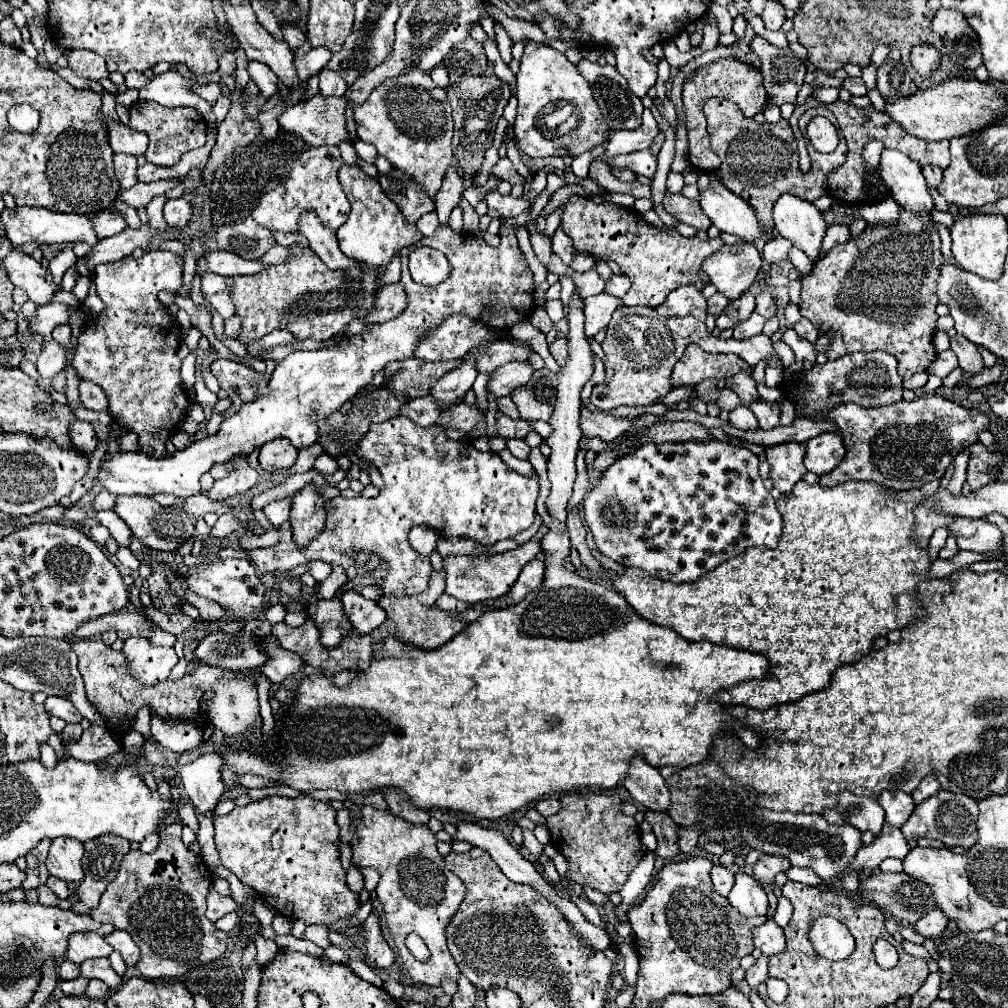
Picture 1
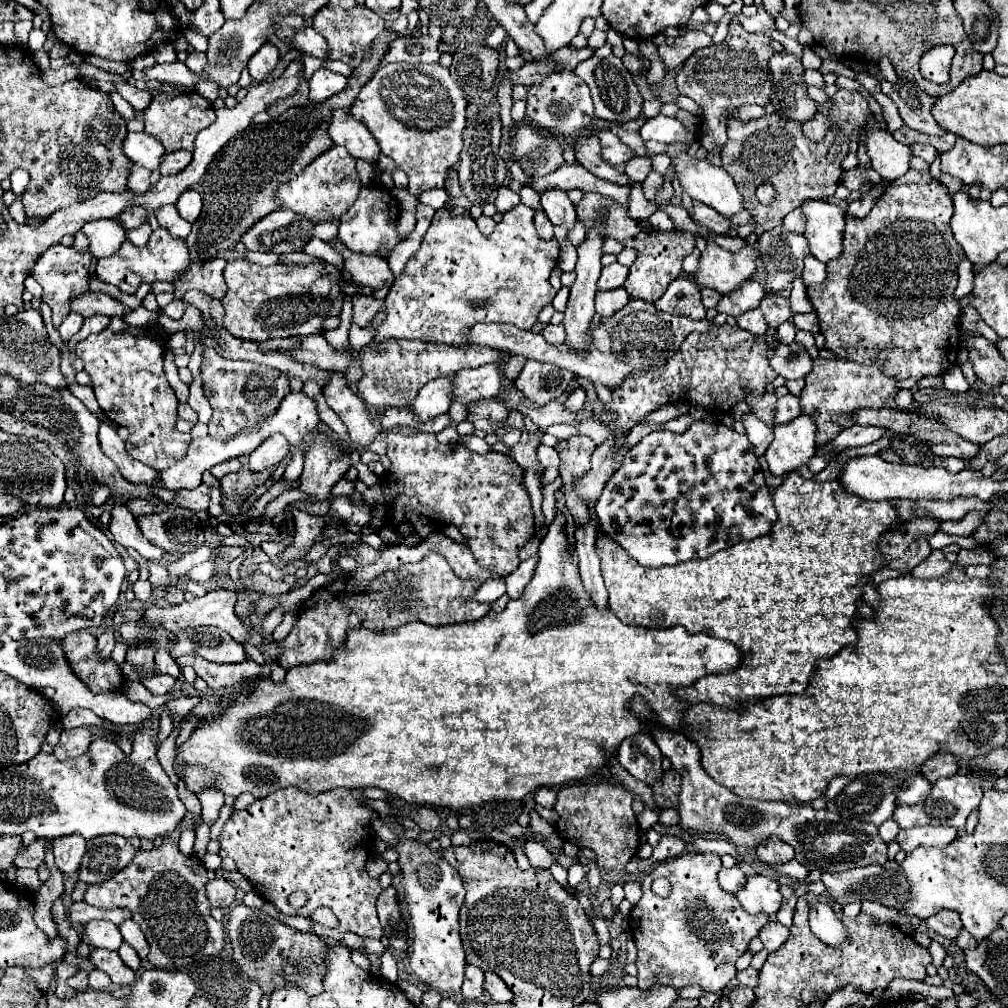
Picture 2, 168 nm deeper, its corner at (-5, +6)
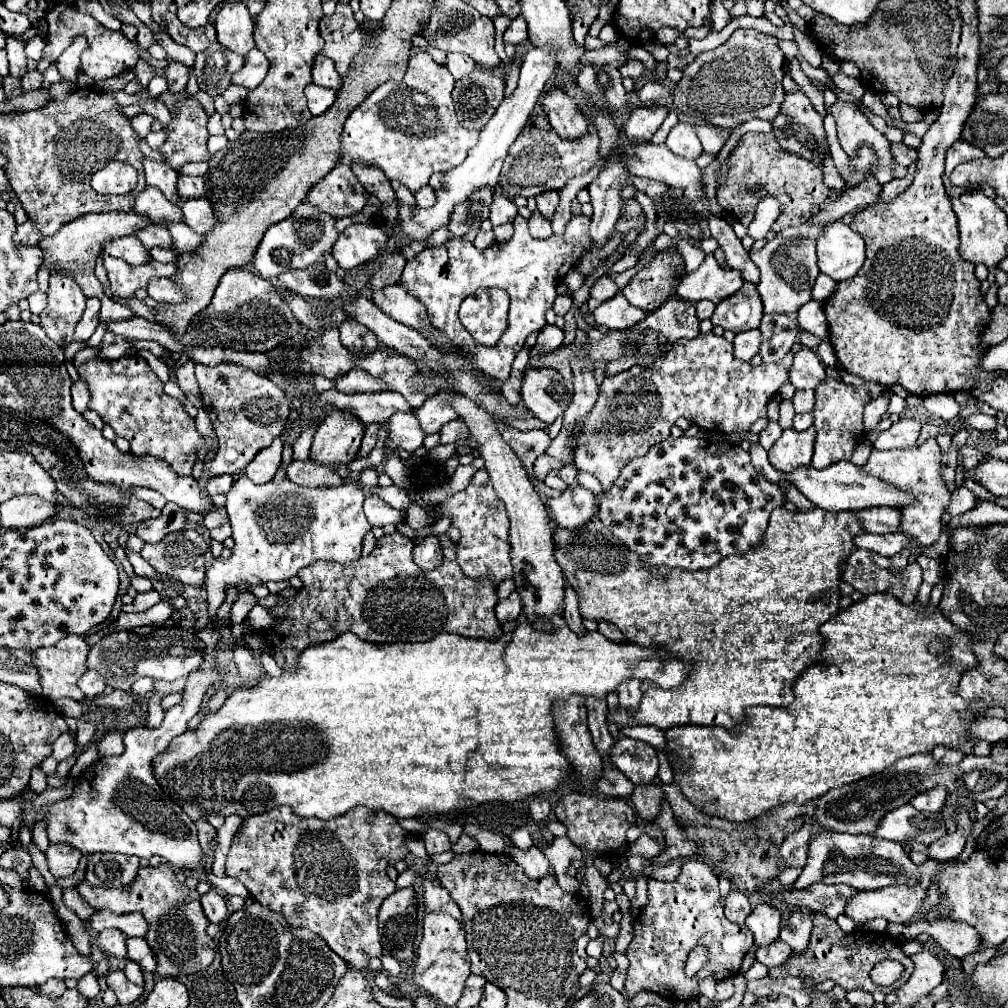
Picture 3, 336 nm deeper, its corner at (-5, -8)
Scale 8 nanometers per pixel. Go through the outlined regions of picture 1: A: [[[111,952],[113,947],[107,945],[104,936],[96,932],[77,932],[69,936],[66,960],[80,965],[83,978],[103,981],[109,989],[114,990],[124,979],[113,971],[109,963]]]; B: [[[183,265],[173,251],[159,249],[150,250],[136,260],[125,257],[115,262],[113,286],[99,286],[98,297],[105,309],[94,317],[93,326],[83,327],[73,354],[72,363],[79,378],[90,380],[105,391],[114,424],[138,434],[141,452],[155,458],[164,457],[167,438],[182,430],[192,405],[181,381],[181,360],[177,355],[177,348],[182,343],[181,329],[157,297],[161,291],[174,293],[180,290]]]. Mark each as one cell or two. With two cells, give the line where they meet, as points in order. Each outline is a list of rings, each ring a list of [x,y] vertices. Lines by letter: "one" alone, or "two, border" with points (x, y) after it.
A: two, border (107, 957), (89, 958), (80, 965)
B: one

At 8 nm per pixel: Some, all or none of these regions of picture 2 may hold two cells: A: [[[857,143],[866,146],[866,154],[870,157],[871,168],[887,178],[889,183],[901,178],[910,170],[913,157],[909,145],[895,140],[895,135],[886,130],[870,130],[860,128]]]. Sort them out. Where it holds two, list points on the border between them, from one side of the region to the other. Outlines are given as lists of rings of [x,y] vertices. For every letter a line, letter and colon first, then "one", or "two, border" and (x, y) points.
A: one

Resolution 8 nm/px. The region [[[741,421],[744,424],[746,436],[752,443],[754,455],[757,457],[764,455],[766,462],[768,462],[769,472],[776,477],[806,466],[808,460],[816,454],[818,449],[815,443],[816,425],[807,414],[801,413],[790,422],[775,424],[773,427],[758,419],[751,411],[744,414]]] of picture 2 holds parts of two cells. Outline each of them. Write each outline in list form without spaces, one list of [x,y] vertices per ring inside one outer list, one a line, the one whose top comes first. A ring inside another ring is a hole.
[[[753,412],[742,416],[745,433],[750,443],[752,443],[754,455],[762,456],[766,453],[768,446],[773,439],[773,427],[768,426],[765,422],[758,419]]]
[[[807,414],[784,424],[773,425],[773,439],[763,454],[768,462],[769,472],[782,476],[794,469],[806,466],[816,454],[816,425]]]

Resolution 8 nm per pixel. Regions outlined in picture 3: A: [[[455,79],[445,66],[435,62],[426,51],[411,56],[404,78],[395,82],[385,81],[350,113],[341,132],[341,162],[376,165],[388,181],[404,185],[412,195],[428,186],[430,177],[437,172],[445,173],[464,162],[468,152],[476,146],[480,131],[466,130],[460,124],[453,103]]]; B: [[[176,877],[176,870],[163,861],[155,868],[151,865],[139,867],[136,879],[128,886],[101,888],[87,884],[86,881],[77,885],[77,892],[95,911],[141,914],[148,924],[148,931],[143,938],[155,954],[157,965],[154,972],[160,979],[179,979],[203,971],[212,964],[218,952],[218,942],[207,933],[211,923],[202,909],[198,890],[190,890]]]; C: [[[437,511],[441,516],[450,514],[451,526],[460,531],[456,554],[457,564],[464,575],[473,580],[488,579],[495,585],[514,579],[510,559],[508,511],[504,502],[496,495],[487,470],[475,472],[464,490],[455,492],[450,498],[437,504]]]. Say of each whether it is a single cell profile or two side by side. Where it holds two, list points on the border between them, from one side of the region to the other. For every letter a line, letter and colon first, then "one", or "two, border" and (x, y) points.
A: one
B: one
C: one

